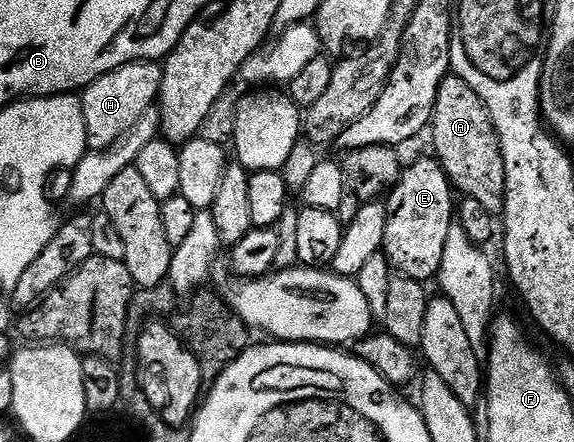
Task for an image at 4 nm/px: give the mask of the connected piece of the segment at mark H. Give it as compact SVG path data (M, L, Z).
M136 61L95 79L95 83L83 90L80 98L90 150L109 149L119 135L139 123L143 111L154 108L161 91L161 70L156 61Z

